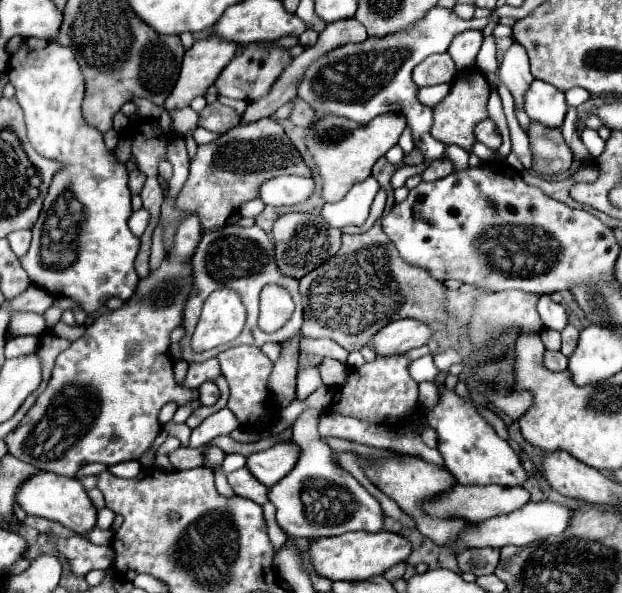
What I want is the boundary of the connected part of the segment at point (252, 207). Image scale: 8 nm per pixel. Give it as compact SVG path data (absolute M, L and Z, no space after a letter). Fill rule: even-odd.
M250 200L250 202L244 202L242 206L240 206L240 214L242 216L250 216L250 218L256 218L260 212L264 210L264 204L260 202L260 200Z

